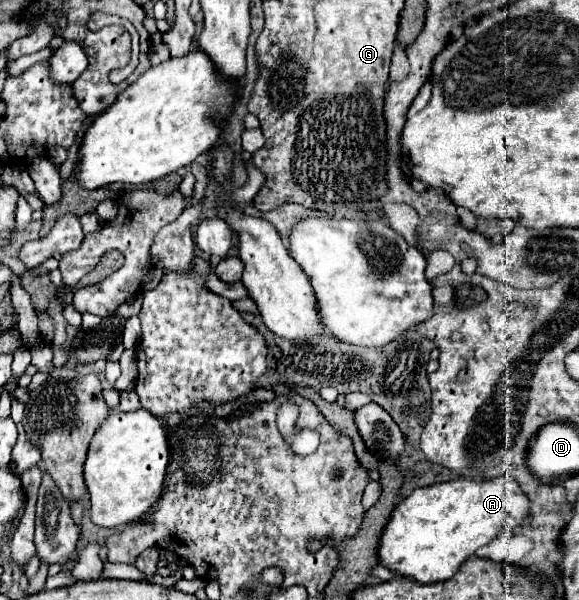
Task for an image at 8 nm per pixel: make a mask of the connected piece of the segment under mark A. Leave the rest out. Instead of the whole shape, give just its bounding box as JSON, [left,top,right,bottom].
[379,476,531,584]

